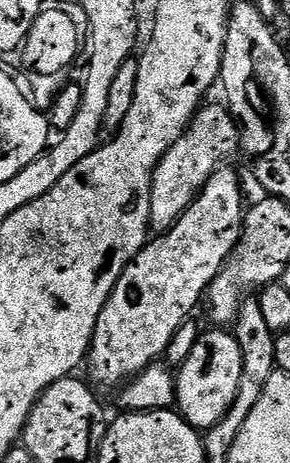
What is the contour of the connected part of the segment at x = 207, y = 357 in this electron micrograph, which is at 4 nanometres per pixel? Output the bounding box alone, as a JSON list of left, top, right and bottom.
[175,328,242,432]

